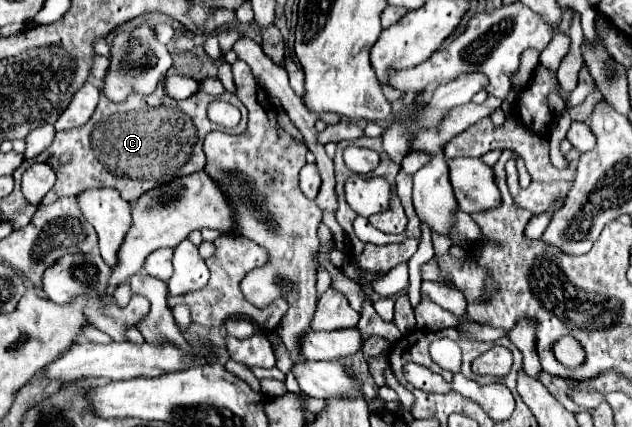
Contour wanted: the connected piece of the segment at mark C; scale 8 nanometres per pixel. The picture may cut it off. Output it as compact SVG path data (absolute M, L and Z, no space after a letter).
M164 79L150 95L130 95L122 103L110 103L100 93L100 103L86 125L58 131L48 151L42 151L36 161L50 163L56 169L56 183L44 197L44 205L54 203L64 195L80 195L94 187L114 187L122 199L134 201L146 191L168 183L170 179L202 171L206 155L202 151L204 137L210 131L243 133L247 128L248 110L242 111L242 121L236 129L224 129L206 117L206 107L216 97L196 91L184 101L172 99L166 93Z

